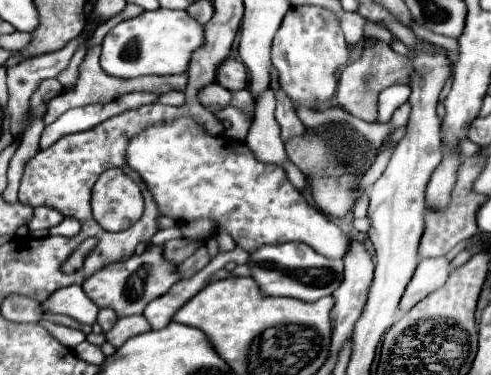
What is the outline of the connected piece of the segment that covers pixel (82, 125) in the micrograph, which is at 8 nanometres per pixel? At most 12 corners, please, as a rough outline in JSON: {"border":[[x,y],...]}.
{"border":[[127,93],[107,105],[71,109],[43,129],[39,147],[87,129],[159,95]]}

